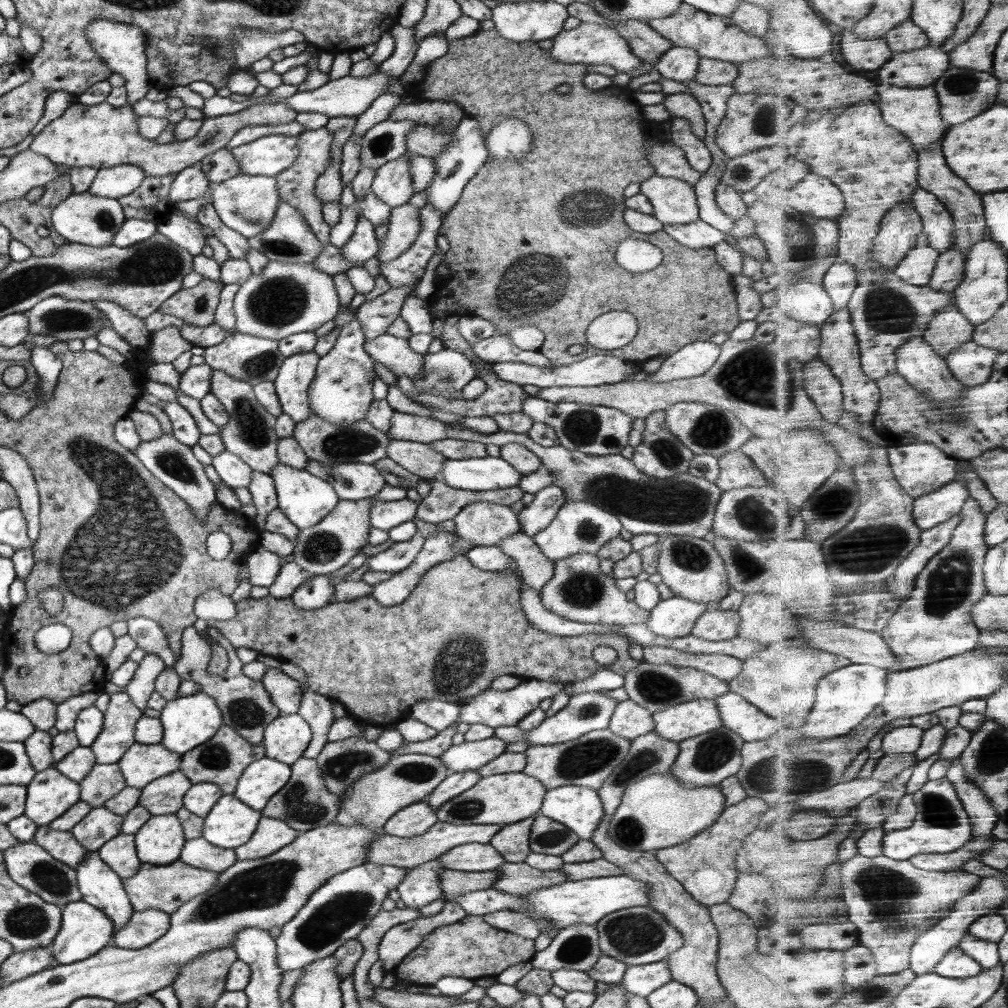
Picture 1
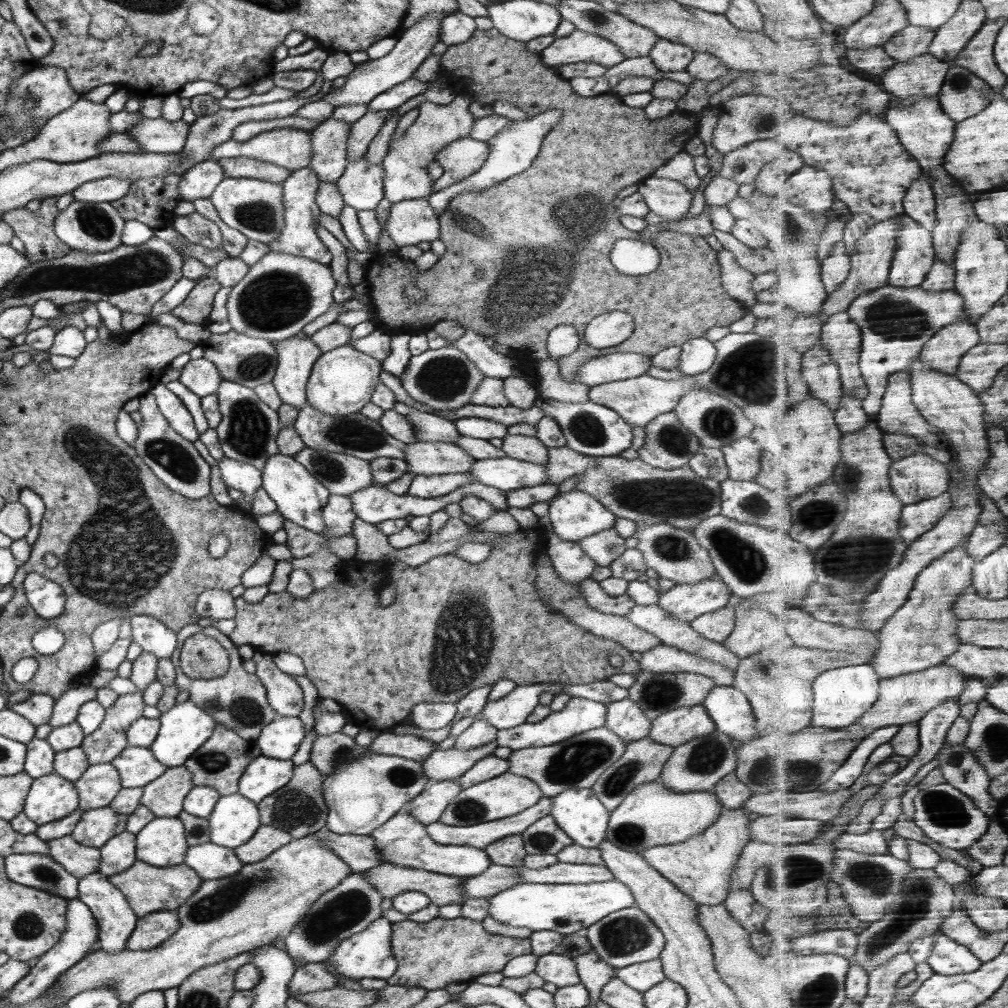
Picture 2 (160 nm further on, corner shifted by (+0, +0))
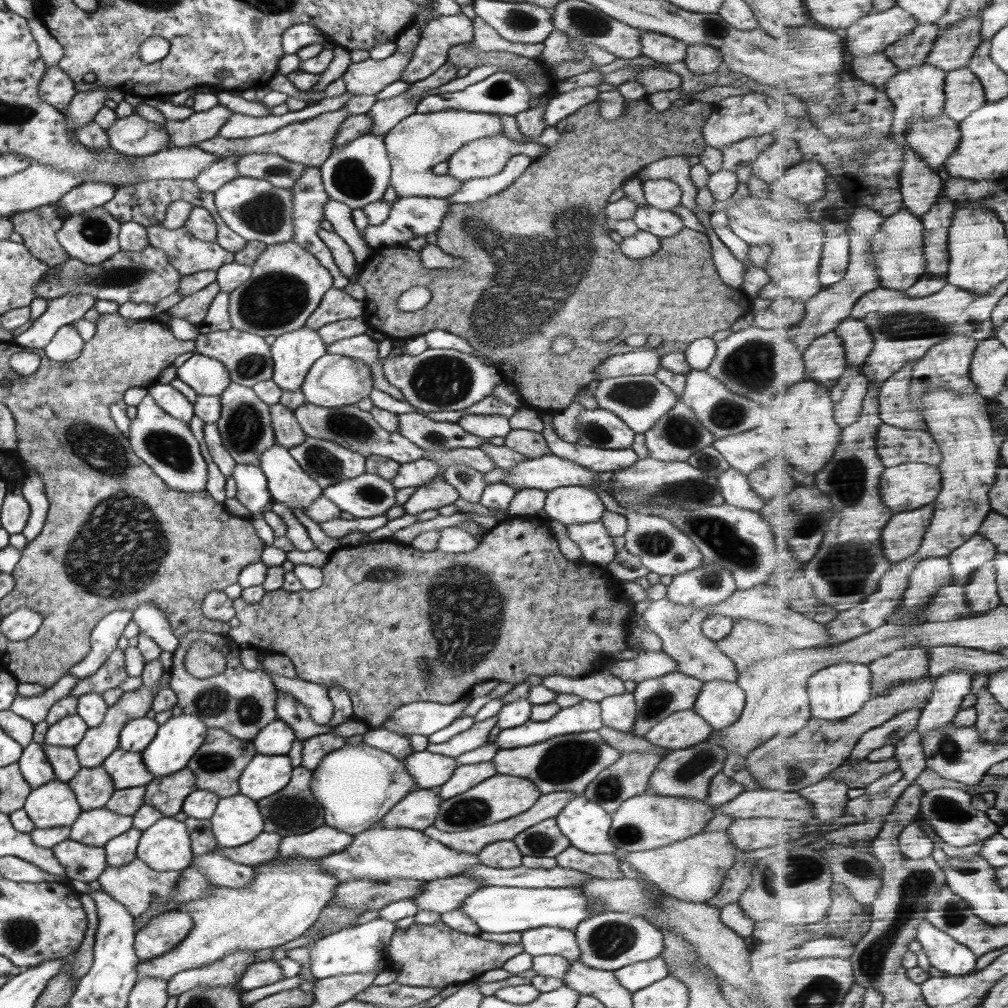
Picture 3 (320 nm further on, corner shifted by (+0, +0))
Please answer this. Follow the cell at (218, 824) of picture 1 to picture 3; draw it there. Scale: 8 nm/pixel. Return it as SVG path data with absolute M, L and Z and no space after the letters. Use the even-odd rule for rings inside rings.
M240 793L220 797L209 819L218 847L242 846L258 837L264 827L256 801Z

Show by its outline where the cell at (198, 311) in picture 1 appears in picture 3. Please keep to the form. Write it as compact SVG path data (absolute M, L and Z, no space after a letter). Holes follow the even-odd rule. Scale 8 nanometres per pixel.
M211 282L202 290L182 297L178 304L167 310L167 313L174 318L183 318L192 324L199 325L204 320L210 303L220 291L219 284Z

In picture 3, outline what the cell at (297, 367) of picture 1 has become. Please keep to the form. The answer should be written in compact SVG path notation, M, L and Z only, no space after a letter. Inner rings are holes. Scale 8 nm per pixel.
M306 326L277 336L270 350L273 361L271 379L287 391L300 389L314 361L327 354L320 335Z

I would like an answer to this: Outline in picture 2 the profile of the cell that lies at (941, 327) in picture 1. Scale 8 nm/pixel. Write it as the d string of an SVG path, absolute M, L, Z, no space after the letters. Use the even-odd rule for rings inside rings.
M957 322L942 329L921 354L934 371L958 375L961 362L975 346L982 343L981 331L970 322Z

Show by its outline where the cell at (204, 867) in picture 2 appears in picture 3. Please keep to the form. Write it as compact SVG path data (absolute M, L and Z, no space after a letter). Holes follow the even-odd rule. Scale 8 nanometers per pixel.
M218 848L193 857L190 865L194 865L205 874L211 884L226 888L246 888L255 877L255 867L238 864L218 851Z

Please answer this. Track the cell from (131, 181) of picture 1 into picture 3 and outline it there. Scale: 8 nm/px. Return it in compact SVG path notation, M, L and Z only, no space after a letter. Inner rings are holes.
M84 182L72 187L58 201L58 208L62 210L63 217L86 213L88 210L106 205L113 199L116 187L101 182Z

